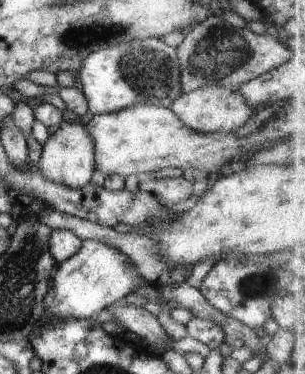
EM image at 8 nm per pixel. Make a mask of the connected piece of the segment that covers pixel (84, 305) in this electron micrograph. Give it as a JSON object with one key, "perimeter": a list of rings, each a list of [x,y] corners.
{"perimeter":[[[96,239],[83,241],[80,249],[72,257],[56,265],[57,268],[52,279],[54,291],[52,291],[52,295],[48,295],[46,300],[48,309],[46,314],[50,323],[66,321],[72,317],[74,319],[94,318],[107,305],[123,299],[140,283],[146,283],[138,275],[134,264],[132,259],[126,253],[122,253],[118,247],[112,247],[112,245],[108,245],[104,241],[96,241]]]}

